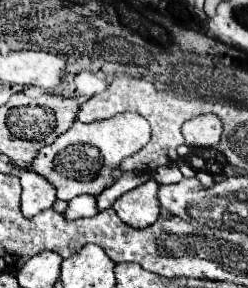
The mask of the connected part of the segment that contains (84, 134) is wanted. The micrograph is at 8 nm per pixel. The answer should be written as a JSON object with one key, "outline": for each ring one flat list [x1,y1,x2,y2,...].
{"outline":[[120,113,94,123,82,123,76,119,72,127,66,133,58,135,52,145,40,149,30,169,38,171,42,177,54,183,58,199,70,201,80,193,92,193,92,189,96,189,96,181,112,181,110,175,108,179,104,179,104,173,112,173,112,169,124,157,134,155,150,138,150,125,138,113]]}

